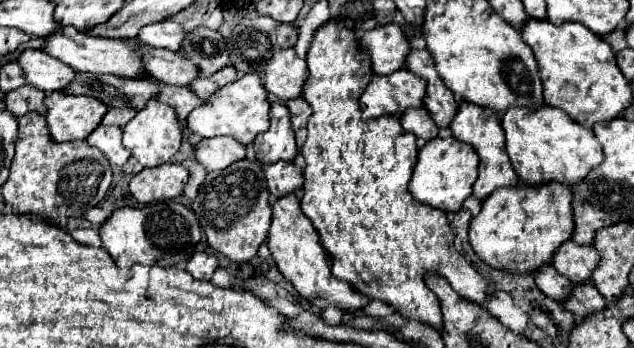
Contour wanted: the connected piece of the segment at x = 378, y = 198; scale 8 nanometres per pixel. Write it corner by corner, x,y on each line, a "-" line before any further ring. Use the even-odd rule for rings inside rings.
329,20
315,32
311,48
307,52
307,64
309,78
303,90
303,98
309,102
313,114
307,124
307,142
301,148
301,154
307,164
303,170
305,184
301,210
313,222
321,236
321,244
331,258
333,276
349,282
357,292
371,300
387,302
403,318
423,322
435,328
437,332
441,332
443,316
439,310
437,296
425,284
425,276
429,272
443,276
461,298
485,308
493,284
485,280
479,274
479,270
463,258
463,254
455,250
455,236
449,228
445,212
431,206
423,206
409,194
407,184
411,180
411,170
417,162
415,134
405,132
397,116
383,116
375,120
361,118
359,96
367,80
371,80
373,76
369,60
359,54
355,34
339,22

